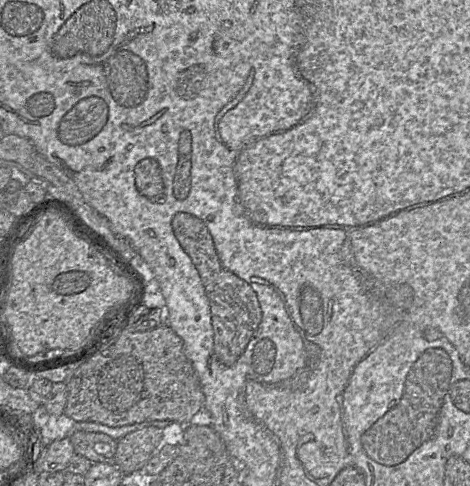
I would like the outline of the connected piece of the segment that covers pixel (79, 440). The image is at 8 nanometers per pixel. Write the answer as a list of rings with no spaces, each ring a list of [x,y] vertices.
[[[73,431],[69,436],[75,454],[93,463],[114,464],[117,441],[104,433]]]

